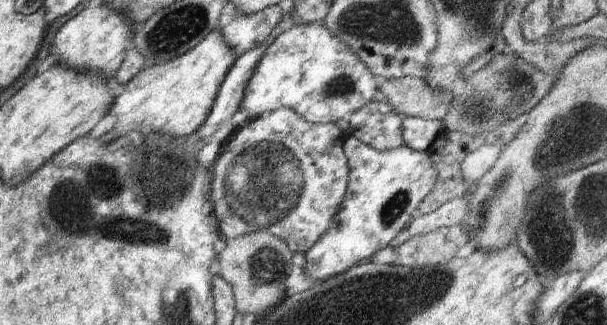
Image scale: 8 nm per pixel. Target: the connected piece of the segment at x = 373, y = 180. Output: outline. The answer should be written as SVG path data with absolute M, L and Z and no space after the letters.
M347 134L343 151L350 169L347 193L336 214L331 218L327 231L304 253L305 261L302 269L311 285L341 275L357 264L369 262L377 251L393 244L396 235L413 220L413 211L431 193L437 183L438 173L430 155L427 152L412 150L407 145L388 152L378 152L360 139Z

